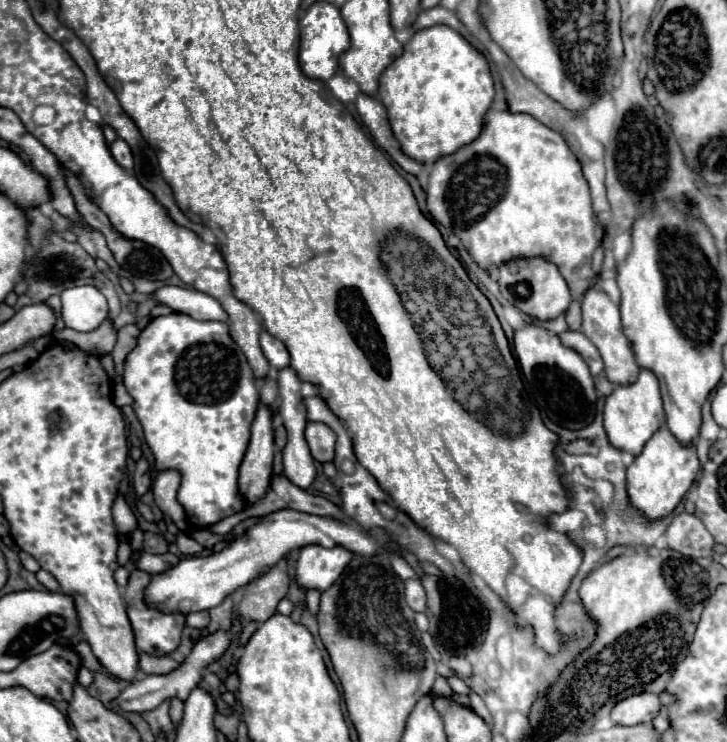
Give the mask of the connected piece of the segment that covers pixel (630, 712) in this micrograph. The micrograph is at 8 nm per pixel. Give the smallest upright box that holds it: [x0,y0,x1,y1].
[611,692,661,726]

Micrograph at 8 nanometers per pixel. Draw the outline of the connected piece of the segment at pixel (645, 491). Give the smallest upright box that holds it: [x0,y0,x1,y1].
[627,424,701,518]

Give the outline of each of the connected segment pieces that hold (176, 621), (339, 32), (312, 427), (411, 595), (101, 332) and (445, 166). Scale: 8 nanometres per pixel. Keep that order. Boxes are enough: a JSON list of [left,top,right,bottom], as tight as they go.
[[125,570,185,654],[299,2,349,82],[305,422,335,464],[405,580,425,612],[53,320,115,356],[427,110,599,296]]

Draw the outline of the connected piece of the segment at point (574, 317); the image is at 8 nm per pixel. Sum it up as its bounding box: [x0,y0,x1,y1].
[565,300,581,330]

